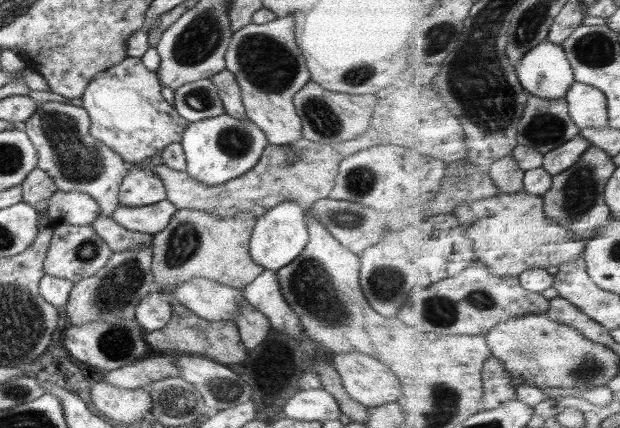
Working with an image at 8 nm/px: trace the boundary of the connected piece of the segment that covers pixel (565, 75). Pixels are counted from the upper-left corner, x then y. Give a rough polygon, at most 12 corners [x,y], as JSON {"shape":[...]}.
{"shape":[[549,39],[516,69],[527,91],[565,98],[576,82],[565,46]]}

